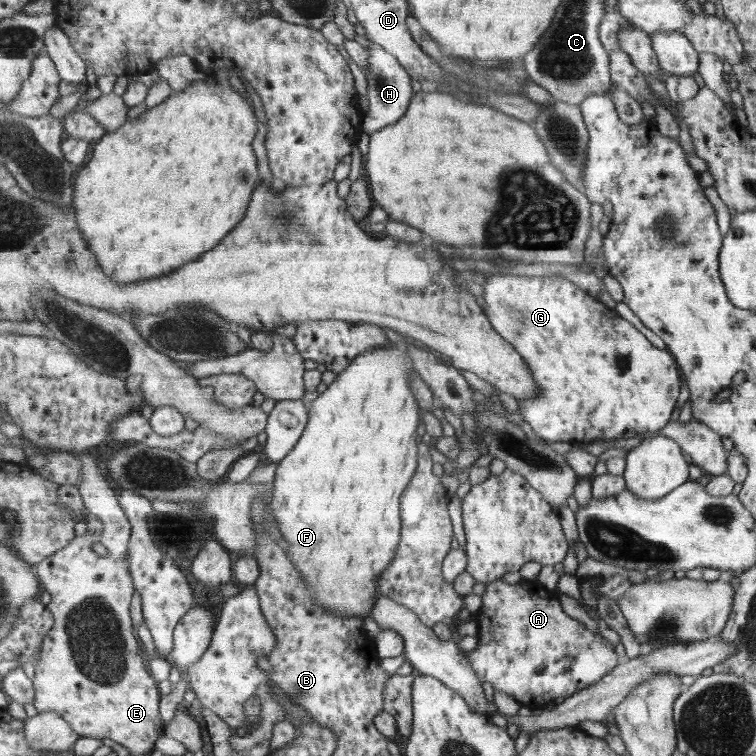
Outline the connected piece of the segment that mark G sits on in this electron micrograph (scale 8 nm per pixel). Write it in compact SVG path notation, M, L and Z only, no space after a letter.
M490 274L484 284L484 297L486 302L486 314L492 321L496 331L503 337L513 343L513 346L520 351L521 356L528 363L532 370L533 378L540 386L540 395L530 399L521 399L521 412L519 415L527 421L534 429L538 437L545 441L564 442L565 444L583 443L591 447L599 441L621 439L623 434L635 432L637 436L660 434L670 423L671 414L675 412L677 400L681 394L681 370L675 362L676 358L667 349L660 350L655 348L643 332L639 332L631 322L617 315L615 309L607 307L598 299L593 298L588 291L576 288L572 280L567 280L560 275L550 276L515 276L515 274Z

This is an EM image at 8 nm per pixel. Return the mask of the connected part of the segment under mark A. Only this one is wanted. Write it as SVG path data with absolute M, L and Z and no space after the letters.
M502 579L488 583L483 593L483 606L475 615L479 619L479 638L476 647L467 653L481 683L489 683L493 689L512 696L522 706L531 703L559 702L597 685L617 666L617 652L612 642L585 628L583 622L571 618L553 592L545 590L535 581L521 580L508 584Z

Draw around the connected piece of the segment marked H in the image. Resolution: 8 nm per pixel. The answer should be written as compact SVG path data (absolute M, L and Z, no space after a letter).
M371 43L367 46L370 50L369 72L366 72L367 94L368 94L368 113L364 115L363 130L368 134L377 132L386 126L395 124L403 118L408 111L413 92L412 76L401 66L399 60L390 52L387 52L383 46L377 43Z

